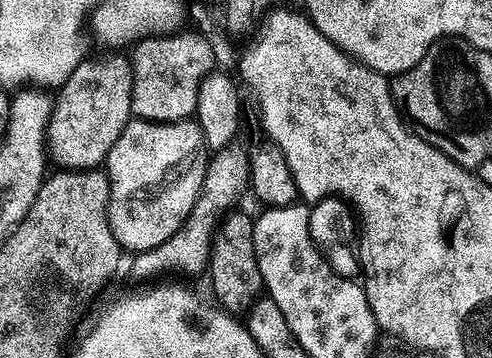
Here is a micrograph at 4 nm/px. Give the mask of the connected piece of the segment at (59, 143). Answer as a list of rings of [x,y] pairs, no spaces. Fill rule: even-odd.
[[[109,52],[106,58],[86,57],[79,68],[69,71],[68,78],[62,81],[59,93],[53,106],[53,116],[49,121],[47,135],[47,150],[58,163],[58,167],[66,170],[88,170],[97,168],[108,159],[115,140],[130,122],[133,109],[131,108],[131,92],[133,91],[133,64],[121,52]]]

